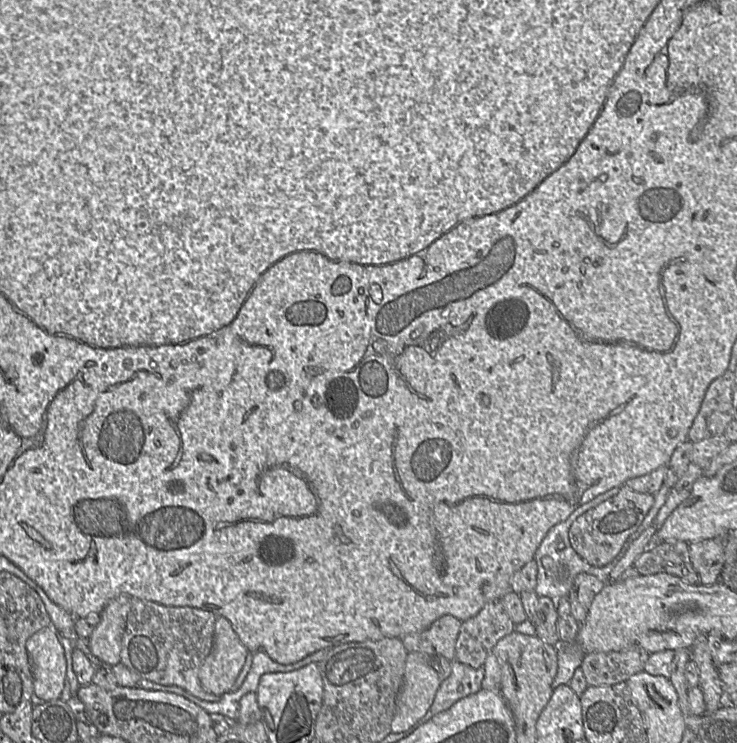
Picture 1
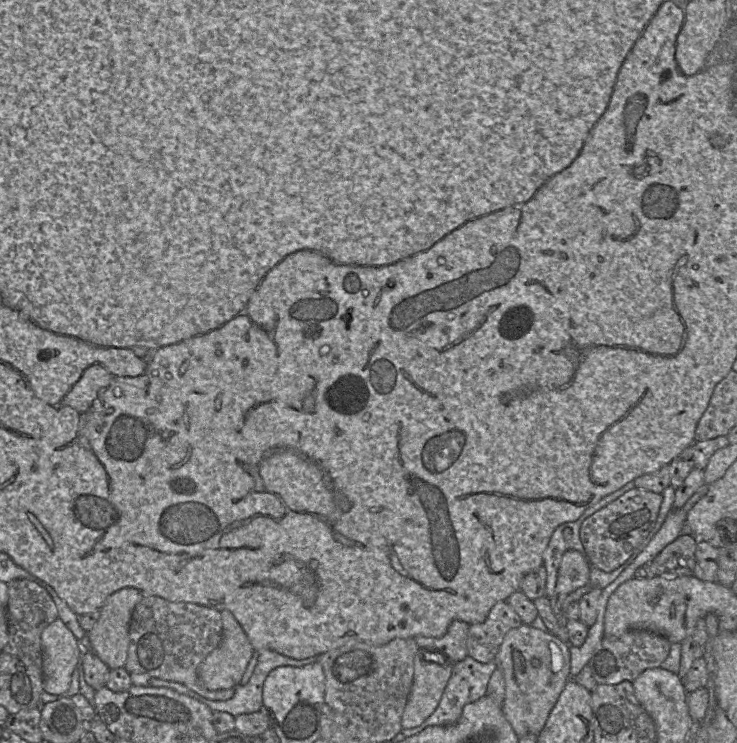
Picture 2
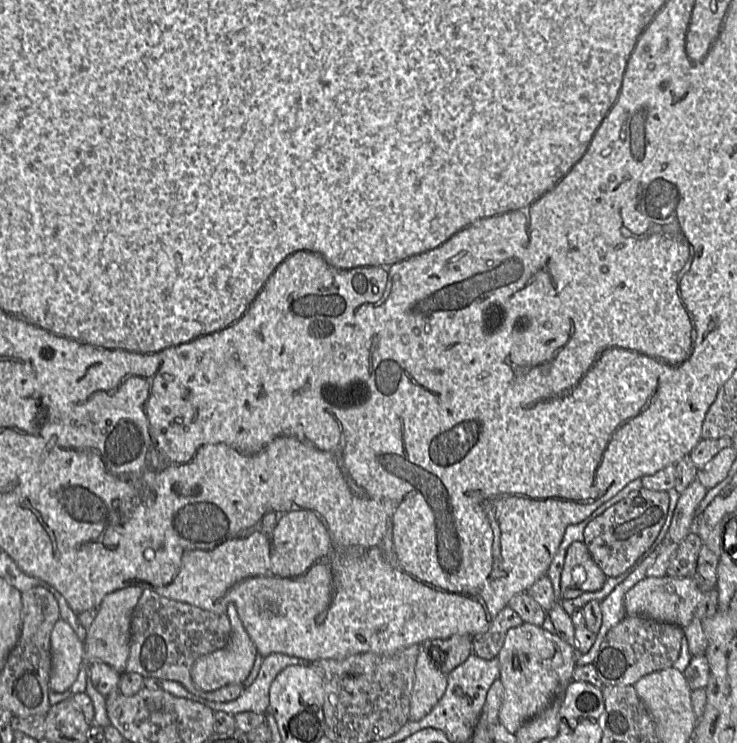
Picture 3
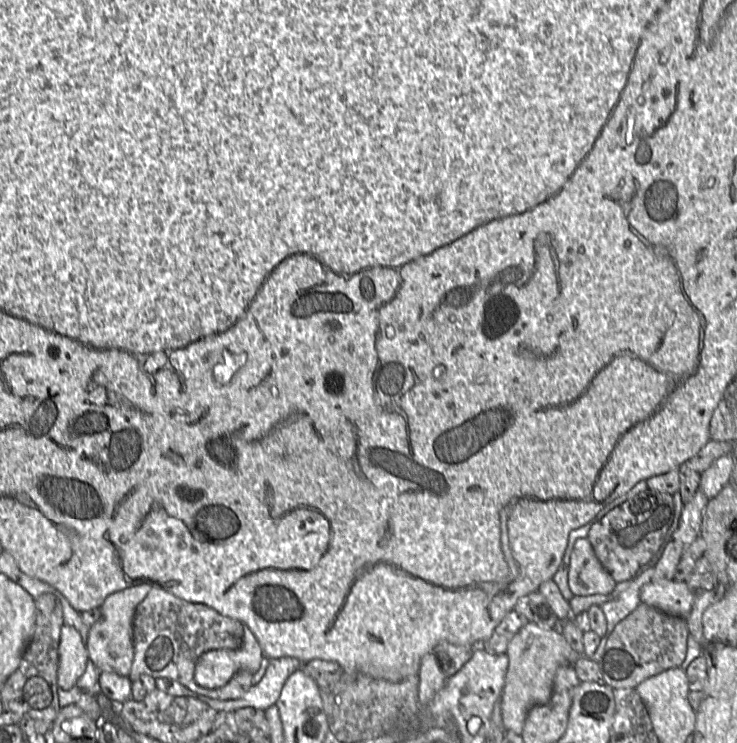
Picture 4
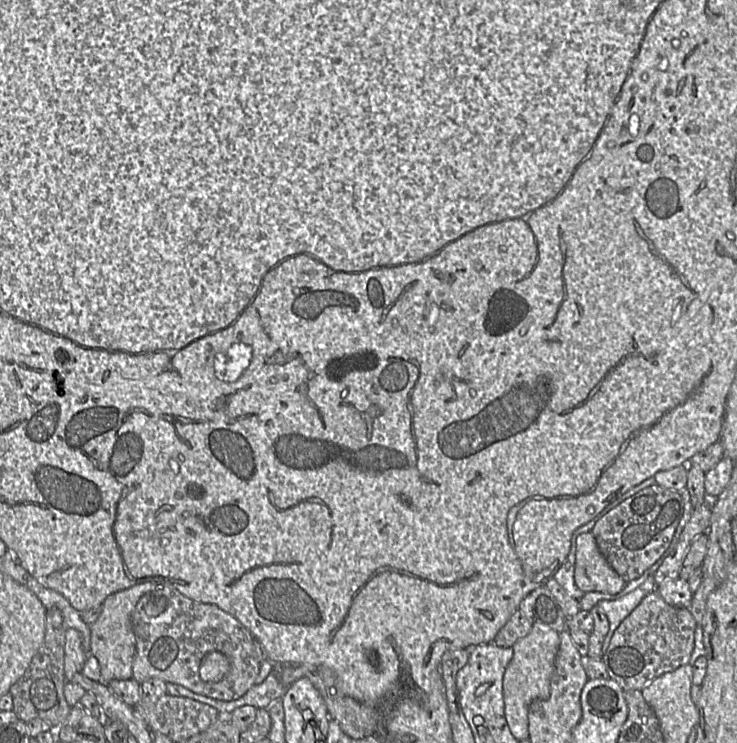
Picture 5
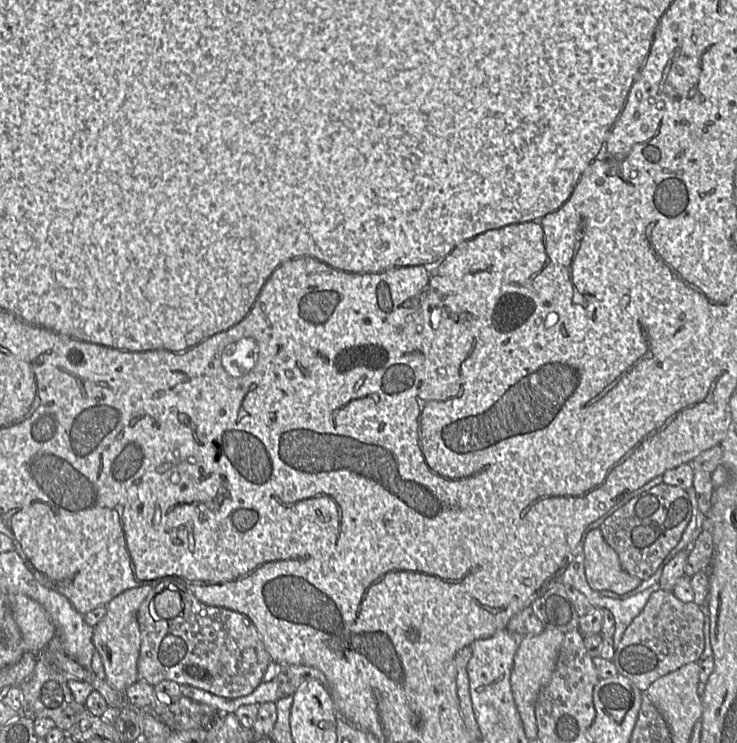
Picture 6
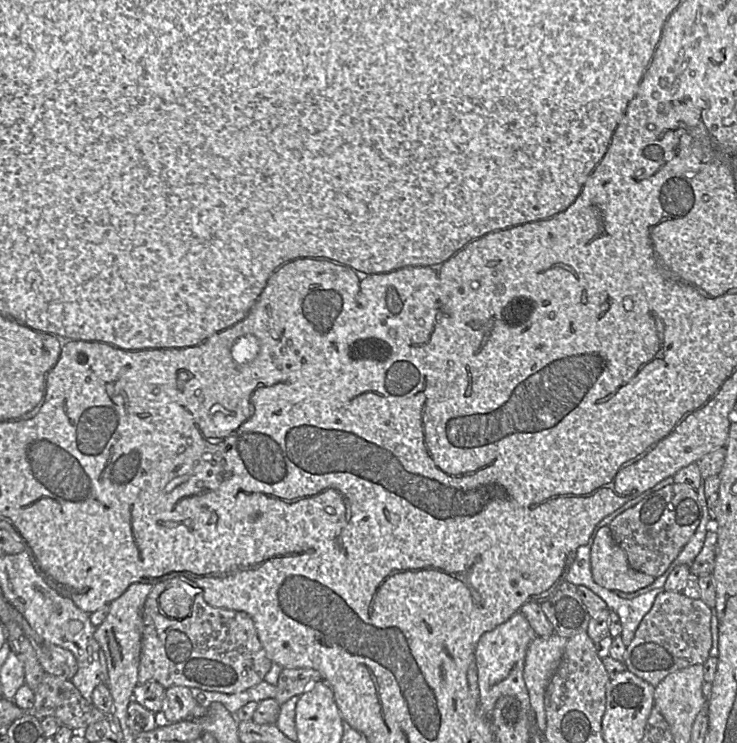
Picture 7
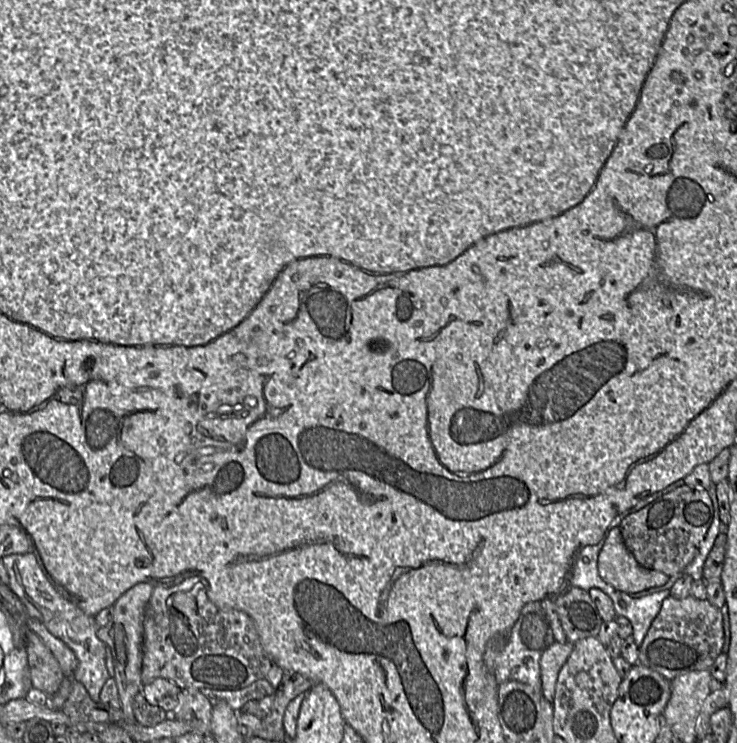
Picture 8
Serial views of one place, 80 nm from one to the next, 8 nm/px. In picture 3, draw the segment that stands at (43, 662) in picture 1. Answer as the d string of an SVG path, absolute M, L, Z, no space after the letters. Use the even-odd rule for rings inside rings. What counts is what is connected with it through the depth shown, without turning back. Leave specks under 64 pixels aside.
M60 618L54 625L51 638L51 670L49 688L63 693L72 687L84 659L84 644L72 627Z

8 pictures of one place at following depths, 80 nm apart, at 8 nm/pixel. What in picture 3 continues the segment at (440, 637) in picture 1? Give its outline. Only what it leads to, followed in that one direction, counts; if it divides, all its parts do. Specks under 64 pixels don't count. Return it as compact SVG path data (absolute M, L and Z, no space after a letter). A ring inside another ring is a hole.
M454 635L447 639L433 639L422 644L430 651L436 666L448 675L473 653L471 637Z

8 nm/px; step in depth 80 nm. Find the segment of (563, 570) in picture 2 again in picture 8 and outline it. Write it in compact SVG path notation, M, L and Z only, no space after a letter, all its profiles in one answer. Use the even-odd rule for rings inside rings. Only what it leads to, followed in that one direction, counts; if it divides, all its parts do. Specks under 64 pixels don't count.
M619 527L612 528L599 553L597 567L600 577L620 592L634 594L662 586L669 576L642 567L626 547Z

